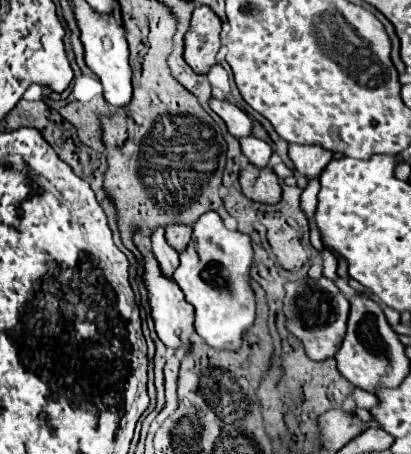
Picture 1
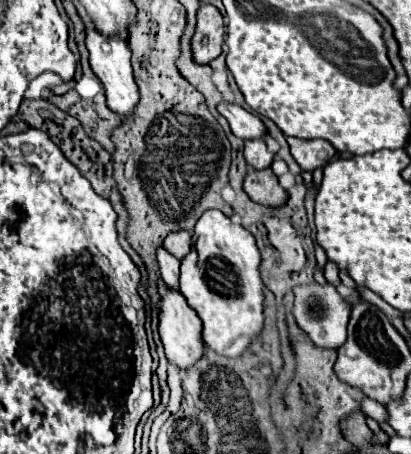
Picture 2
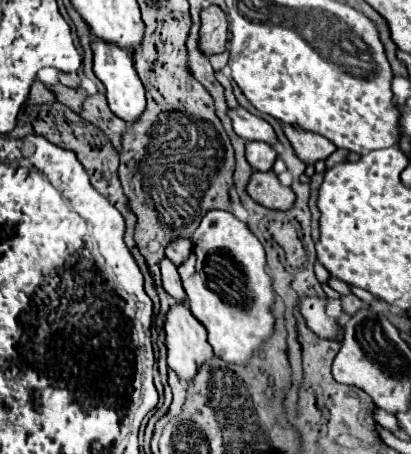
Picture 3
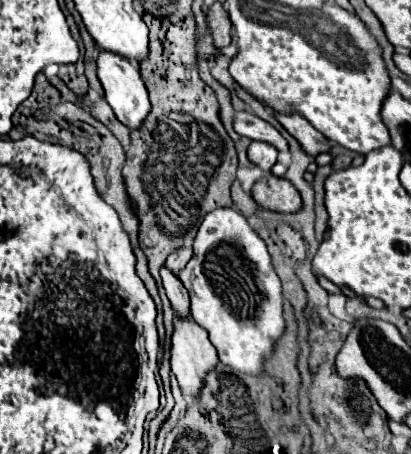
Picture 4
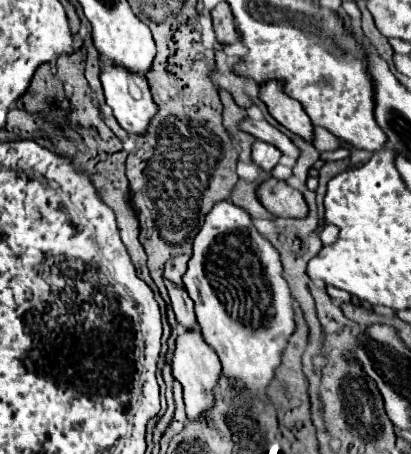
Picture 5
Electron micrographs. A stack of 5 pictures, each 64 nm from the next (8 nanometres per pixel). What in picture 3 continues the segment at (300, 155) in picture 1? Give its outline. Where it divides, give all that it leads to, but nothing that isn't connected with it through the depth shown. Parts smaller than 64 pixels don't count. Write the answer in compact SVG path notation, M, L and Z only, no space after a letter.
M284 128L284 134L290 140L296 156L304 164L316 164L318 160L326 160L336 150L336 146L328 138L316 136L312 132L300 132L294 128Z

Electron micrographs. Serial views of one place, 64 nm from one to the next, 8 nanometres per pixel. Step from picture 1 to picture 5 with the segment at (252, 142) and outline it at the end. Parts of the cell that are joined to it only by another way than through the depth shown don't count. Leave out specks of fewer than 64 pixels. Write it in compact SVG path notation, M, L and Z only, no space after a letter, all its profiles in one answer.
M256 140L252 144L252 160L266 172L270 172L276 164L278 164L278 158L280 158L280 152L272 146L272 144L266 144L266 142L260 142Z

